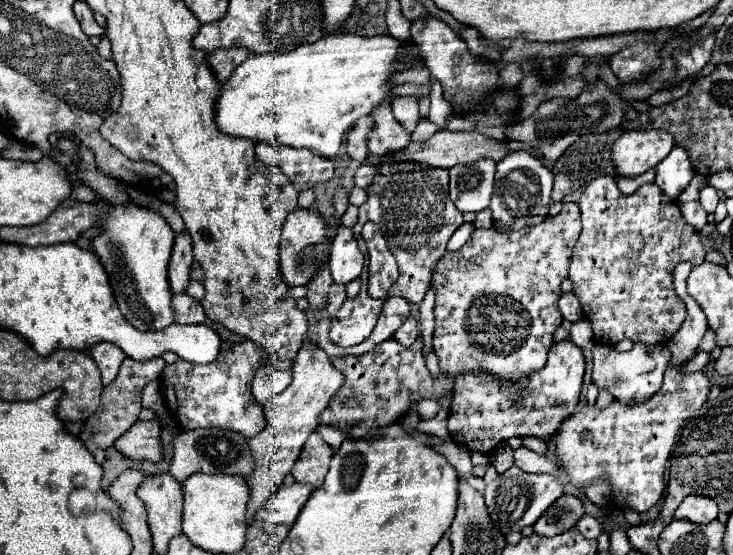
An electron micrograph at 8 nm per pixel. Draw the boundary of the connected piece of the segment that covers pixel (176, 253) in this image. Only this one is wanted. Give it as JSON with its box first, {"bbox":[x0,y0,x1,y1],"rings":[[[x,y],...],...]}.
{"bbox":[168,232,194,294],"rings":[[[180,232],[176,234],[174,240],[174,250],[172,250],[172,258],[170,258],[170,266],[168,266],[168,276],[170,276],[170,288],[174,294],[184,292],[186,284],[188,284],[188,274],[190,274],[190,266],[194,262],[194,252],[192,252],[192,242],[188,240],[188,232]]]}

